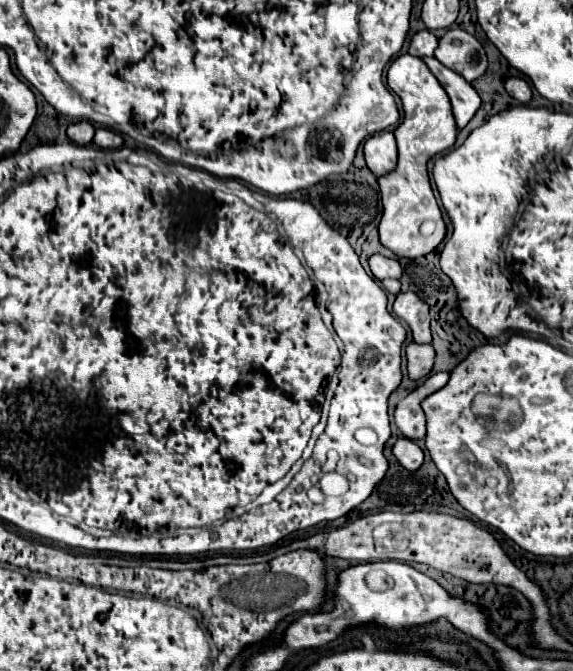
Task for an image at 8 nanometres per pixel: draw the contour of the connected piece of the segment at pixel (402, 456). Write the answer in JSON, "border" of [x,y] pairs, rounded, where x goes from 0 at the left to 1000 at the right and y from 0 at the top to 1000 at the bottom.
{"border":[[[696,653],[686,665],[686,677],[700,689],[700,694],[717,703],[724,703],[738,692],[738,671],[714,653]]]}

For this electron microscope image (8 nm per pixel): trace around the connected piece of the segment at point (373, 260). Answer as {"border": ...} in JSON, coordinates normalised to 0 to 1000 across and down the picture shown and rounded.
{"border":[[[651,379],[644,385],[644,399],[658,417],[672,414],[700,414],[700,396],[693,385],[675,385],[665,379]]]}

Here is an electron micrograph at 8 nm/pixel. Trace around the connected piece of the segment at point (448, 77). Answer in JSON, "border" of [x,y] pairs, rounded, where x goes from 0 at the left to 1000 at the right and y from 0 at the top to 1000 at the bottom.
{"border":[[[742,86],[738,89],[749,104],[759,110],[759,116],[766,119],[766,125],[777,131],[787,158],[791,158],[791,173],[798,182],[798,191],[812,191],[815,182],[829,173],[829,167],[839,158],[839,146],[832,140],[832,134],[812,122],[812,116],[805,116],[805,110],[777,101],[770,92],[763,92],[759,86]]]}

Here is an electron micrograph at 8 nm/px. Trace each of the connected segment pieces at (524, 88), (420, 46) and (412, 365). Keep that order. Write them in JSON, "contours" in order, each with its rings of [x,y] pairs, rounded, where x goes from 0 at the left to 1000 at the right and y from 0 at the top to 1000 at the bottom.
{"contours":[[[[892,113],[883,116],[881,134],[885,134],[895,146],[902,146],[906,152],[913,152],[913,155],[920,155],[930,143],[928,130],[914,115]]],[[[735,45],[717,57],[714,80],[742,86],[742,83],[756,83],[759,72],[763,72],[763,54],[756,48],[749,48],[749,45]]],[[[717,510],[710,516],[710,554],[717,566],[735,566],[745,560],[759,539],[759,522],[752,513]]]]}

